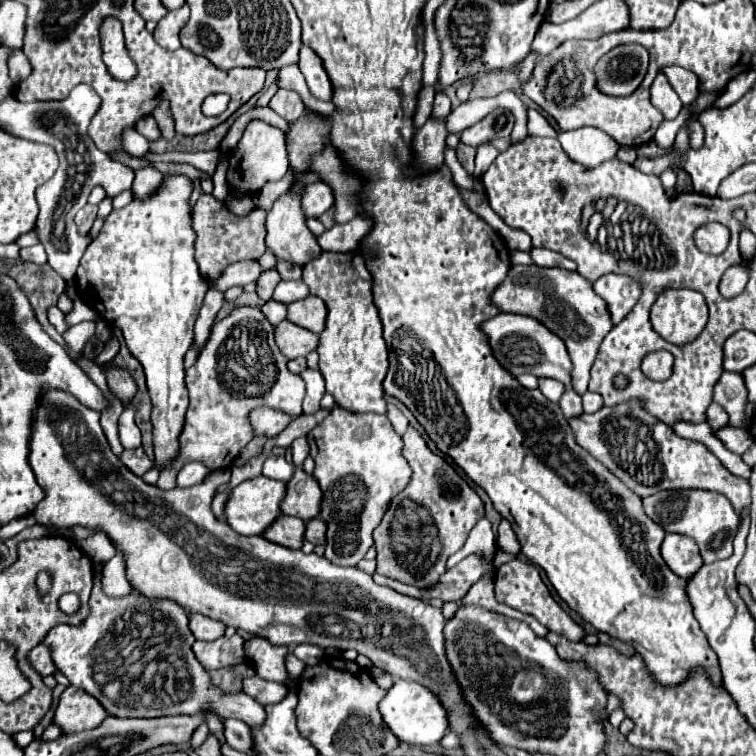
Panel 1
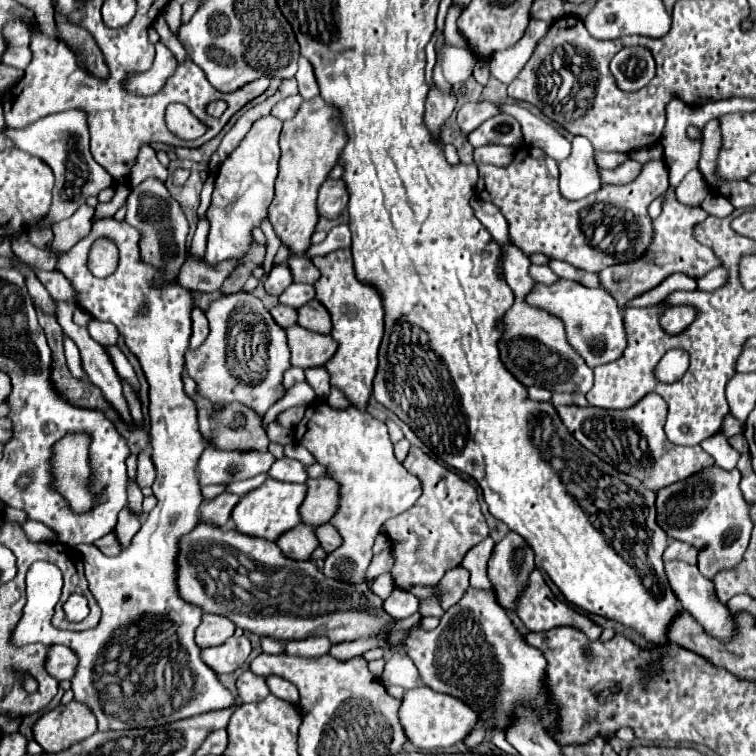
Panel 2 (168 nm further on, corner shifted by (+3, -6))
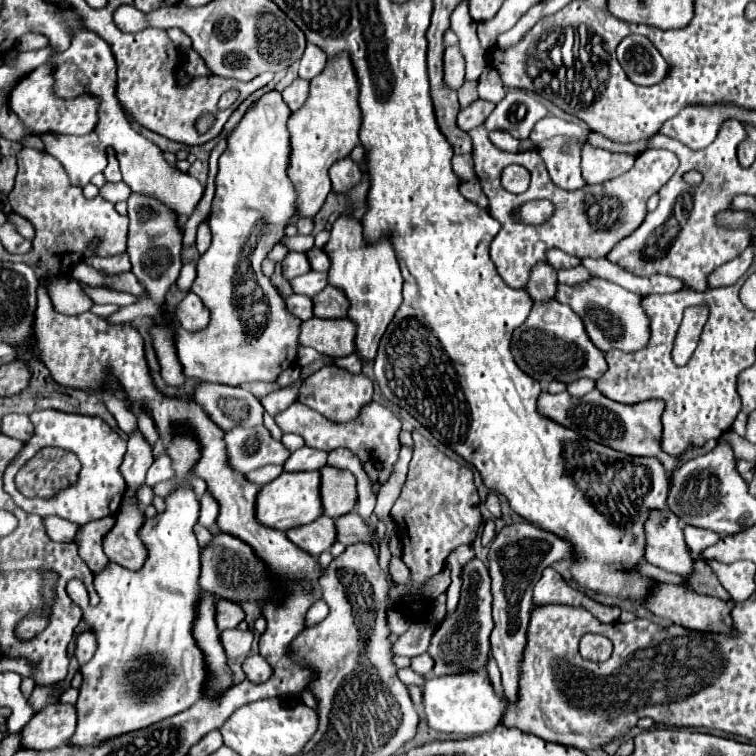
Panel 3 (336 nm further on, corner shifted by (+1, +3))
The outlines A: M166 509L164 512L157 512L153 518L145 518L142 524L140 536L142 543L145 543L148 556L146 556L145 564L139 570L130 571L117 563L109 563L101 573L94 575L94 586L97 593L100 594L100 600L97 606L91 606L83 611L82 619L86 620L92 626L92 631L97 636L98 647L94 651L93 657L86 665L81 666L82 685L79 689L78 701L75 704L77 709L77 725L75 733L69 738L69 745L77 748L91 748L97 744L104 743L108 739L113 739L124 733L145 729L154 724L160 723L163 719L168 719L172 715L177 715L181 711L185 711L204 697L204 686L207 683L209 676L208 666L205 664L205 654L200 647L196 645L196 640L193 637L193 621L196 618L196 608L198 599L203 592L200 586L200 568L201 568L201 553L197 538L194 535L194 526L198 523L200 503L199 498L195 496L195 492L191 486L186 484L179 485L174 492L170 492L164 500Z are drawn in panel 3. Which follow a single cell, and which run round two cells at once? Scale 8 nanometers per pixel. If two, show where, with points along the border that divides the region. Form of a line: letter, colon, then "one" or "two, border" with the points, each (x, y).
A: one

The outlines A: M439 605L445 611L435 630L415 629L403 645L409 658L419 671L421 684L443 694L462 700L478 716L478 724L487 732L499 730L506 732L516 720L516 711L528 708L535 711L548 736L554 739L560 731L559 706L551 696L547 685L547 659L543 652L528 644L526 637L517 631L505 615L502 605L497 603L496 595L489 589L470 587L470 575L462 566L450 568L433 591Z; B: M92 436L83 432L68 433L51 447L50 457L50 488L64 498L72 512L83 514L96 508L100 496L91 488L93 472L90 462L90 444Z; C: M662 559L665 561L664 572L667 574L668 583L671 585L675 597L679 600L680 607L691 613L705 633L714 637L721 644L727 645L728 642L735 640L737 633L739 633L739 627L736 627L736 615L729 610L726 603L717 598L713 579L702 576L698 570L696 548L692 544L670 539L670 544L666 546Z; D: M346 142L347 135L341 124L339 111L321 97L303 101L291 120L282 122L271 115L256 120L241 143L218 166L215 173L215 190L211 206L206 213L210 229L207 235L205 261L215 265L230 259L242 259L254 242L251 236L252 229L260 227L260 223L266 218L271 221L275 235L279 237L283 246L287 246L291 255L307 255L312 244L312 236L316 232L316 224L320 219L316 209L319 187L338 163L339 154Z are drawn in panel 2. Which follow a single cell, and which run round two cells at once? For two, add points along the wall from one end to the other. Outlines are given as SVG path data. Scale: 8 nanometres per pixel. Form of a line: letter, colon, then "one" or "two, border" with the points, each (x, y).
A: two, border (470, 587), (459, 599), (446, 611)
B: one
C: two, border (665, 562), (667, 560), (679, 559), (696, 565)
D: two, border (282, 122), (279, 132), (277, 175), (273, 184), (273, 197), (267, 209), (267, 217)

